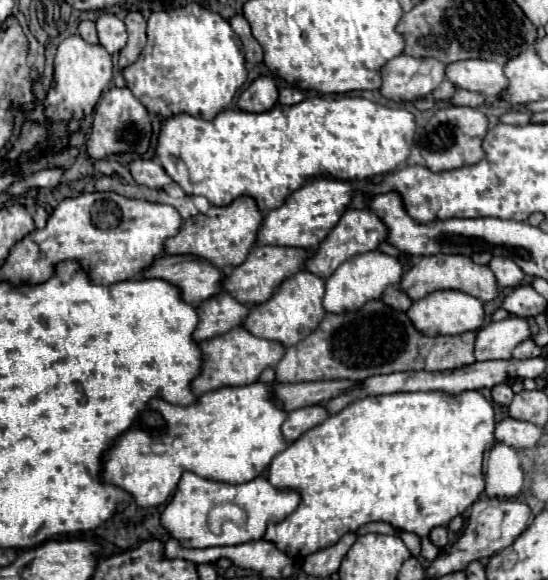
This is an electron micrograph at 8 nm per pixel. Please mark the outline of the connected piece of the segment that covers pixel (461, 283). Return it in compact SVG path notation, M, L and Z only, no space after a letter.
M436 254L436 256L422 256L400 280L400 290L408 294L410 300L420 300L430 292L436 290L460 290L470 296L480 298L482 302L494 300L498 296L498 286L496 278L490 272L488 266L478 266L466 256L456 256L456 254Z

